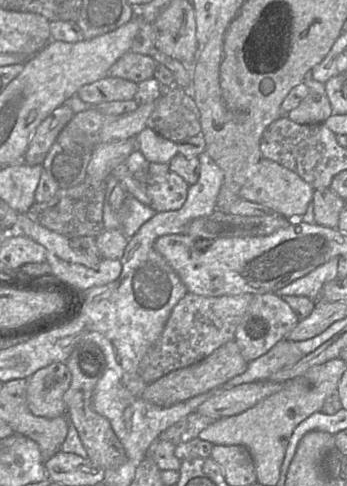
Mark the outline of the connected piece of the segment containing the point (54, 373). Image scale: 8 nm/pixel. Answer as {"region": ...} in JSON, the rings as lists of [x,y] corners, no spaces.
{"region":[[[64,362],[40,368],[27,378],[26,402],[35,416],[55,418],[65,415],[64,393],[71,382],[71,373]]]}

